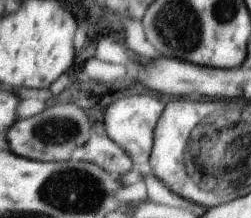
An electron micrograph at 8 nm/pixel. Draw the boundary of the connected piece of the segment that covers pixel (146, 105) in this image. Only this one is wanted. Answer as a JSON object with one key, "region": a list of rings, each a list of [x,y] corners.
{"region":[[[131,95],[112,104],[106,112],[107,135],[113,139],[131,158],[135,167],[146,169],[154,149],[156,128],[166,111],[167,101],[155,95]]]}

